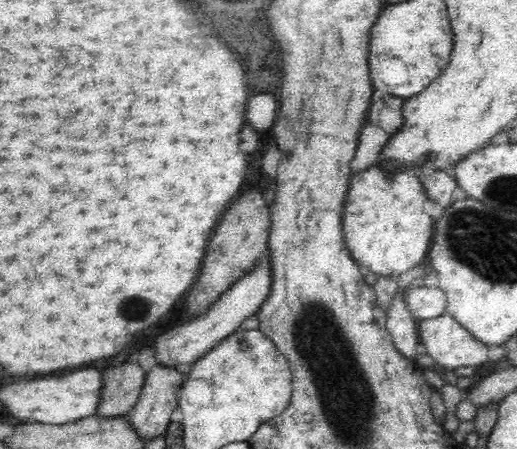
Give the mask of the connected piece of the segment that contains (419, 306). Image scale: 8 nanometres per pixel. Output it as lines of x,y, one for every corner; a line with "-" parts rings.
423,284
406,295
405,304
414,319
438,318
446,312
445,292
439,286
433,288

